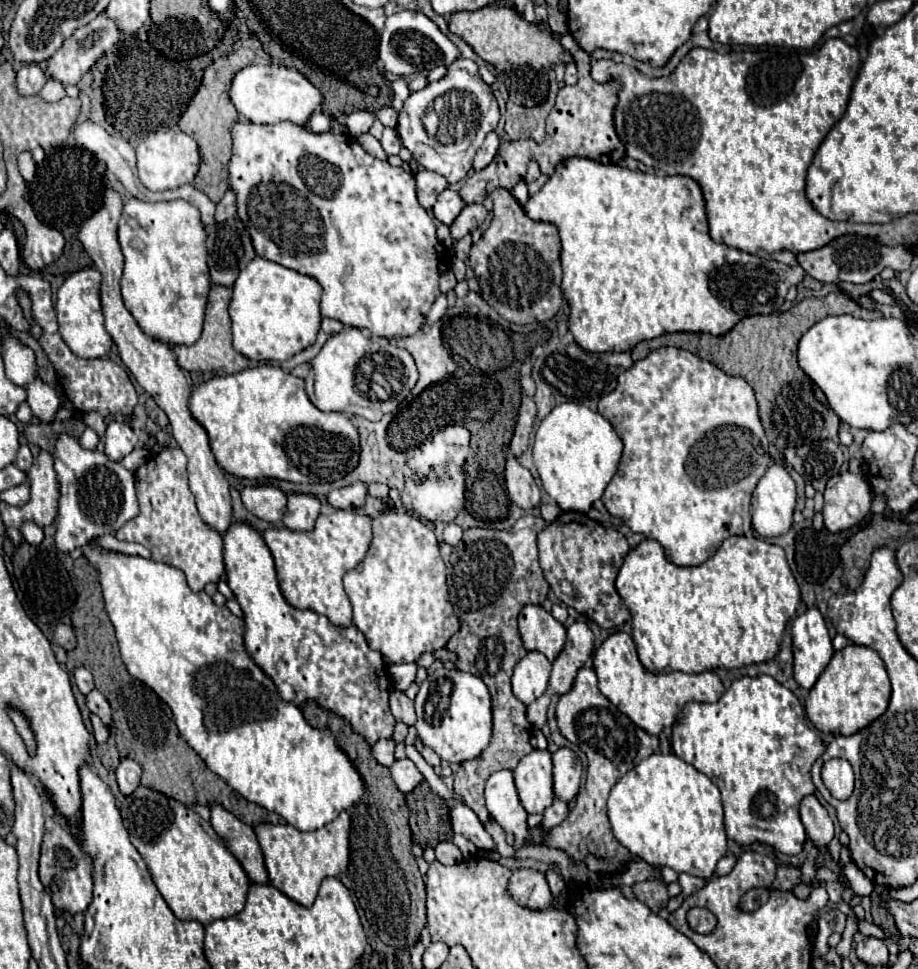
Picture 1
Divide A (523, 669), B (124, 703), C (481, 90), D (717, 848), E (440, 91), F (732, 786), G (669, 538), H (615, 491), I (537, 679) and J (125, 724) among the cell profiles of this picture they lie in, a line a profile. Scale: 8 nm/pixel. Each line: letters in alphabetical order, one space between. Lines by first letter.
A I
B J
C E
D
F
G H

